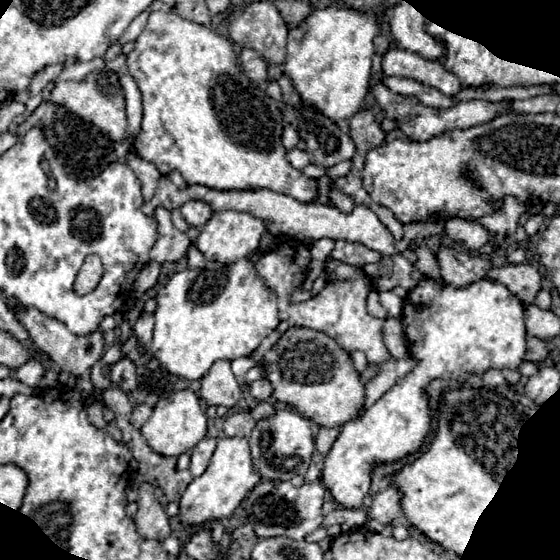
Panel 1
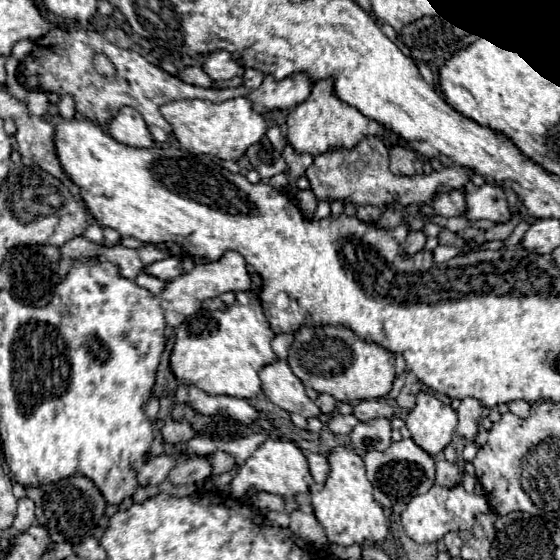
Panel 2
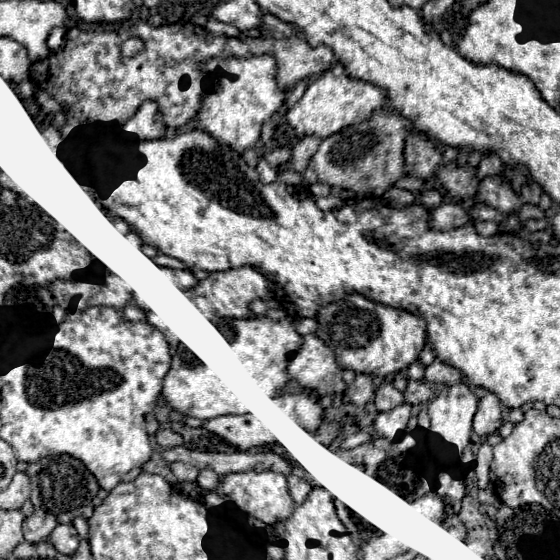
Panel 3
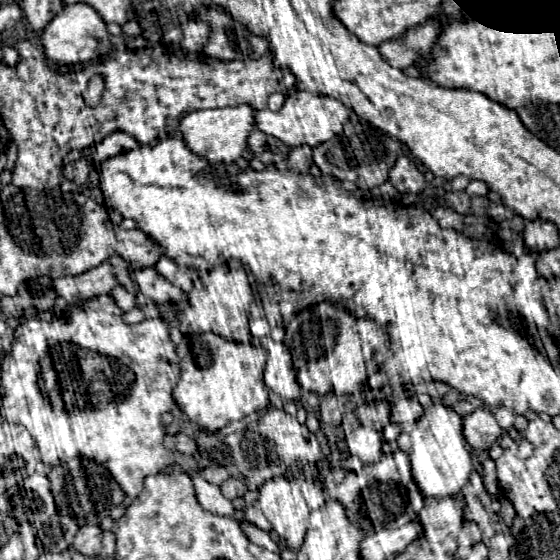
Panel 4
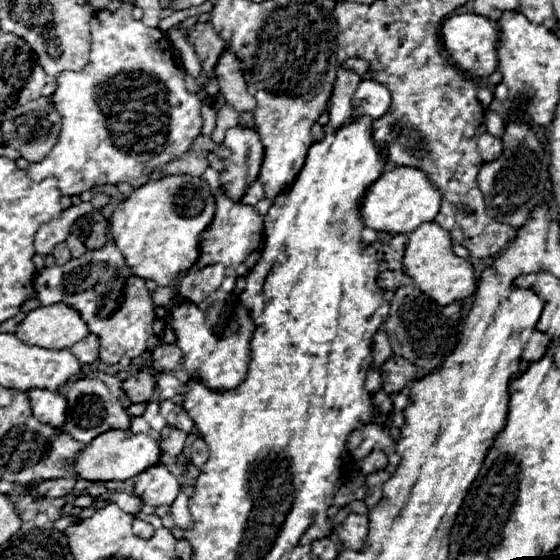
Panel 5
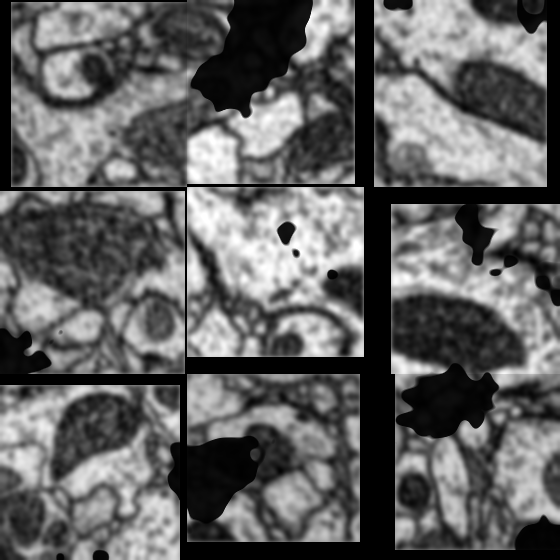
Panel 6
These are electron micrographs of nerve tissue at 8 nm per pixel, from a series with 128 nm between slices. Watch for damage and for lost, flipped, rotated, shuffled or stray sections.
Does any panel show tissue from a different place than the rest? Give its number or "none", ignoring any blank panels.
none

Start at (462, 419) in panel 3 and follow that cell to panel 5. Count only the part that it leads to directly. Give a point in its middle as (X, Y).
(117, 456)

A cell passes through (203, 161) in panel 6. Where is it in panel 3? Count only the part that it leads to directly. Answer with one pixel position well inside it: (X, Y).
(243, 102)

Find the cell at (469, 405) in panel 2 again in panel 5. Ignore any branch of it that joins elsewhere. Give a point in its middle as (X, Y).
(156, 487)

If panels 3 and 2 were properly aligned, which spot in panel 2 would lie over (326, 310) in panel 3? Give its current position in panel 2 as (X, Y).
(296, 333)

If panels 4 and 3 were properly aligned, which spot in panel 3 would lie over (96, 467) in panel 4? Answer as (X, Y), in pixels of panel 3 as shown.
(74, 467)

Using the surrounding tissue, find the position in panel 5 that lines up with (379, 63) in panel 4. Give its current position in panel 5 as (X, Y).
(518, 339)

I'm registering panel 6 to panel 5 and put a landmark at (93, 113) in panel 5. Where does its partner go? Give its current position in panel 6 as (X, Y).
(88, 453)

